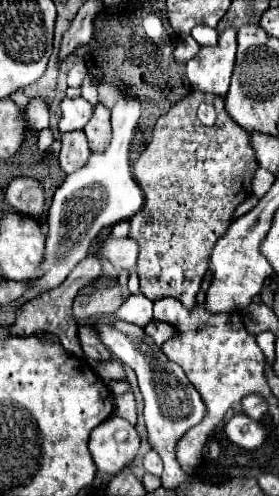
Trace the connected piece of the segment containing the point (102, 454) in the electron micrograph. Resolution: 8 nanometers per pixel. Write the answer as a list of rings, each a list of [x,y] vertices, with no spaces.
[[[111,415],[93,429],[89,451],[99,473],[119,473],[137,457],[139,435],[127,419]]]

